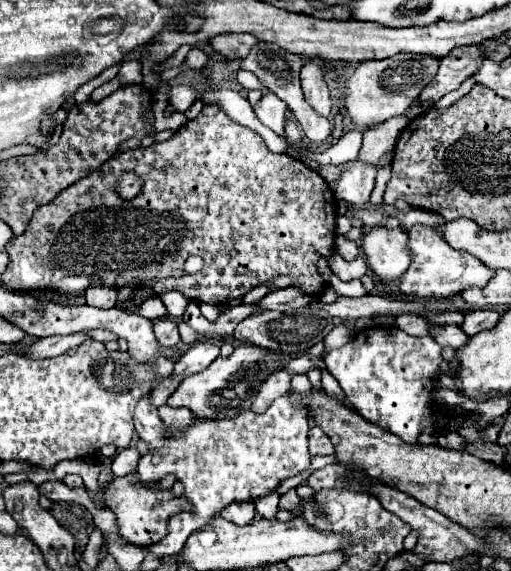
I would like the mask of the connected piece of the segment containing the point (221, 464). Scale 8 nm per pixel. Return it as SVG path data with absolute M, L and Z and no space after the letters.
M151 391L139 399L133 411L133 423L139 439L149 445L149 453L137 463L141 485L157 483L167 475L175 475L183 485L183 497L191 503L191 511L173 515L167 523L167 535L149 545L153 555L175 555L183 549L187 537L207 525L221 509L237 501L257 501L277 489L289 477L309 469L309 425L307 409L295 403L289 391L277 397L263 413L243 411L233 419L199 419L187 425L181 433L173 433L159 417L157 407L151 403Z

